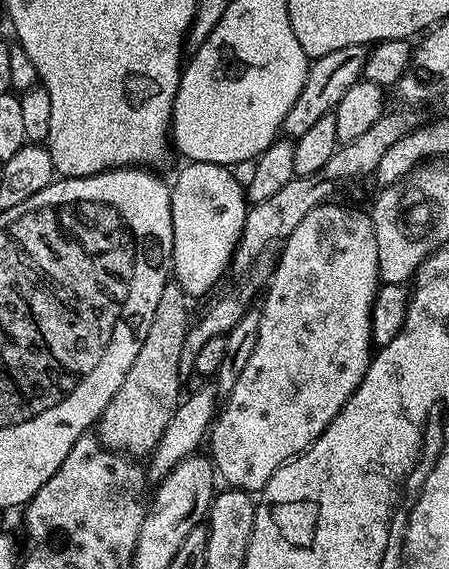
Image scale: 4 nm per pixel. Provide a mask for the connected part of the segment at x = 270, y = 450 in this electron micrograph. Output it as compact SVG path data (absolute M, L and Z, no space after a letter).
M329 200L323 206L314 208L306 212L306 217L302 219L302 224L290 232L290 236L282 243L284 251L280 254L280 259L276 262L276 271L272 274L272 279L268 282L268 295L264 298L264 306L259 307L260 323L258 324L258 342L254 344L254 352L250 352L250 360L246 363L246 368L242 371L242 376L238 376L238 384L234 384L234 392L223 399L212 423L210 431L210 457L213 466L216 467L219 477L224 478L229 487L249 492L259 492L264 489L265 484L274 476L277 468L285 462L292 461L298 454L304 453L308 447L322 436L322 432L338 416L338 412L350 400L352 393L362 384L362 380L368 371L368 365L372 363L374 347L372 344L372 301L376 295L378 287L381 285L380 273L378 272L378 240L374 232L371 213L367 209L355 210L352 206L339 206L336 200Z

